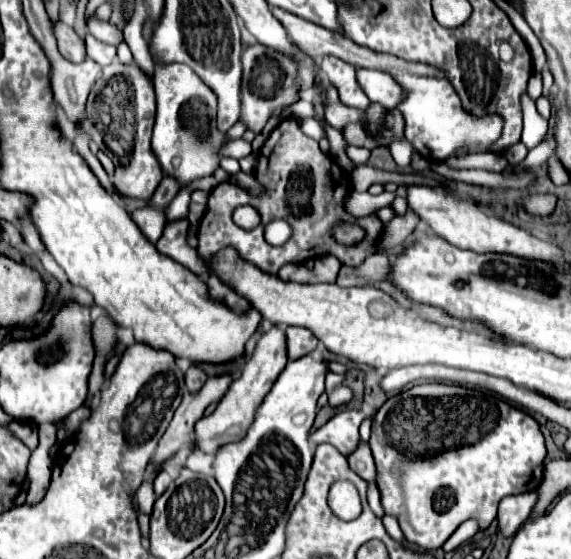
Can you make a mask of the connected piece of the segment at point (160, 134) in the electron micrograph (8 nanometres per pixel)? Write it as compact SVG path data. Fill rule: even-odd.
M174 64L174 66L162 66L162 70L158 70L158 66L156 66L156 72L154 72L154 92L156 92L156 106L158 108L156 108L156 124L154 124L154 134L152 134L152 152L156 154L156 158L158 158L160 166L162 166L162 172L166 176L174 178L180 184L180 188L184 188L184 186L188 186L188 184L192 184L196 180L202 180L206 176L214 176L214 172L216 172L216 168L218 168L222 158L236 158L236 160L240 160L240 158L244 158L244 156L248 156L252 152L250 142L246 142L246 140L228 140L226 134L220 134L220 130L216 128L216 102L214 102L214 94L210 94L210 90L206 86L202 86L202 80L188 66Z

